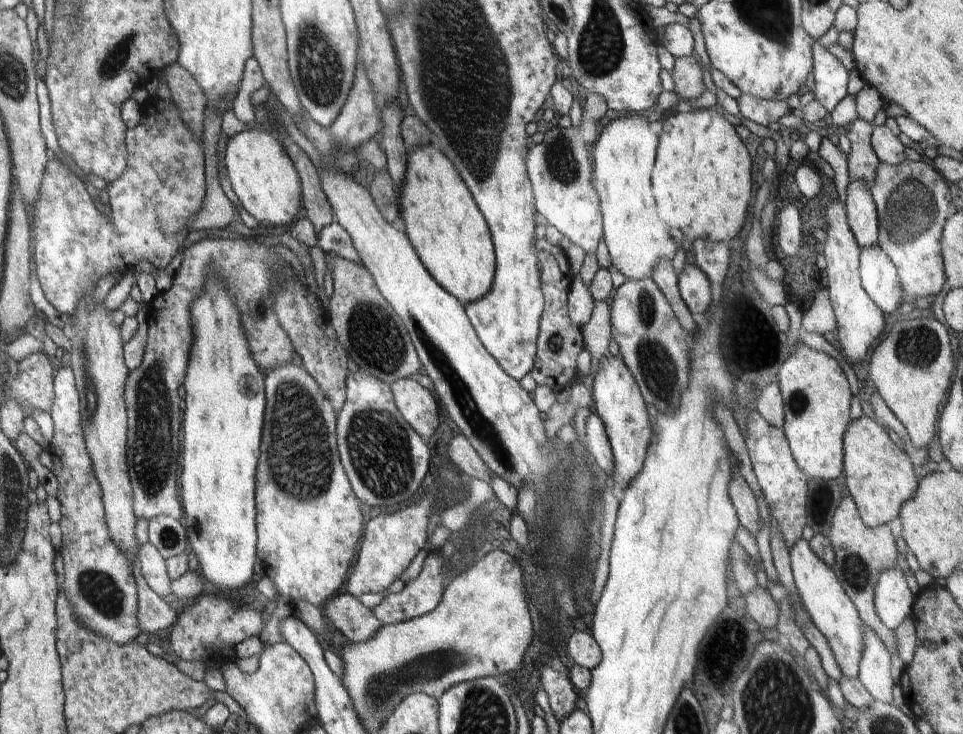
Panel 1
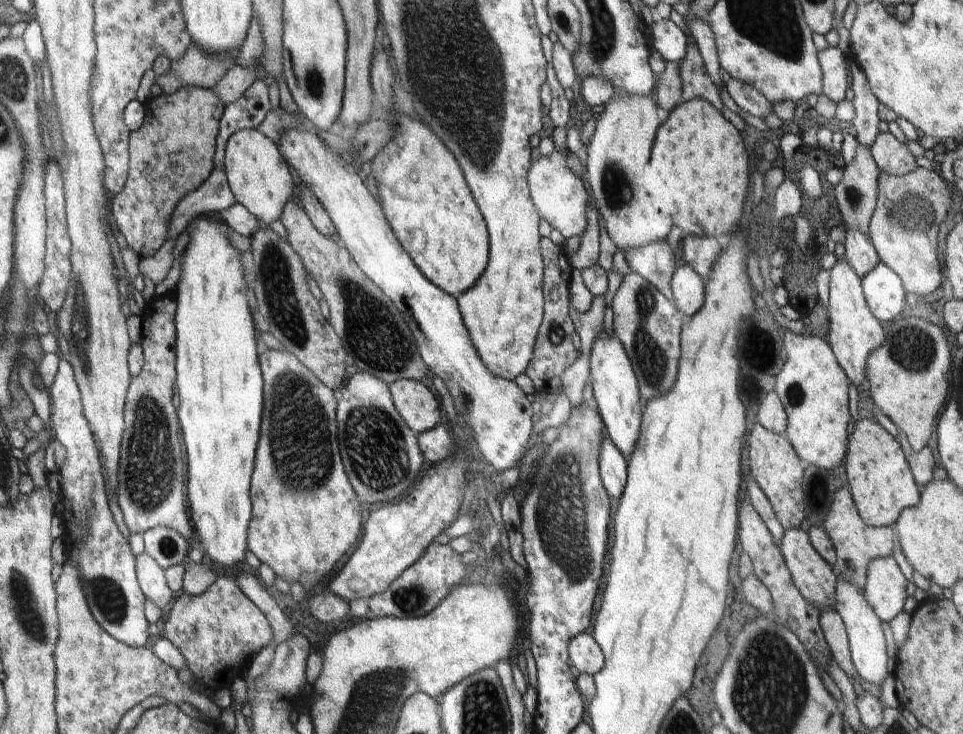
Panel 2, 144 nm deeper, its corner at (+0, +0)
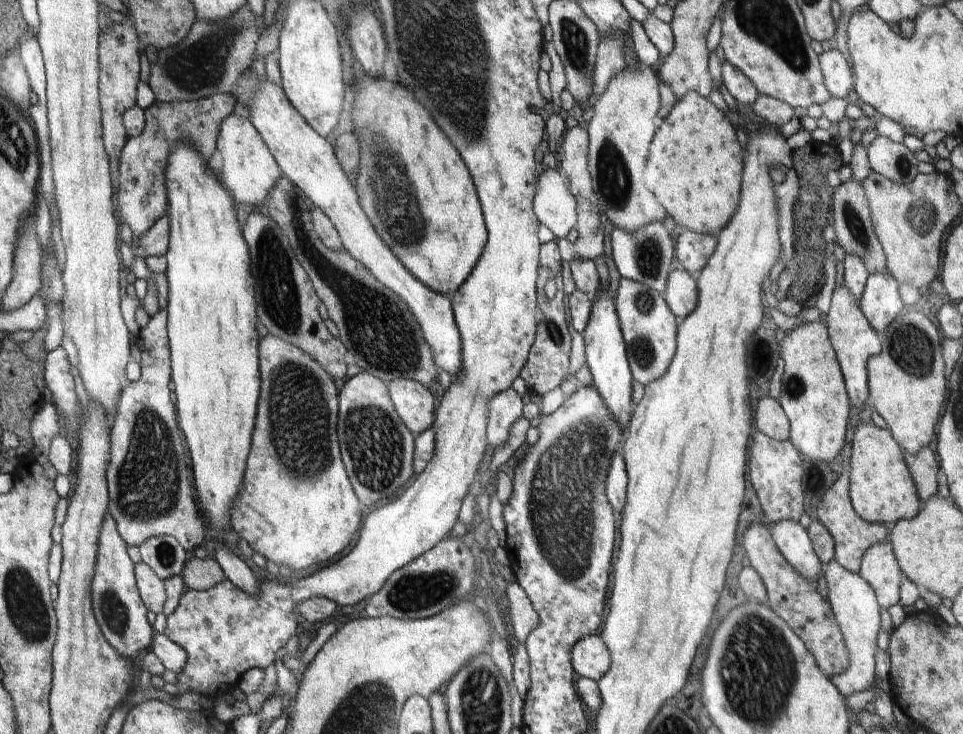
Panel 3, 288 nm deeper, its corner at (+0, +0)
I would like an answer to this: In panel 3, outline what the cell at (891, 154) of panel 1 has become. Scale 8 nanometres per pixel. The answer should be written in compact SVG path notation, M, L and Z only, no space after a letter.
M877 136L867 146L869 170L897 184L909 184L919 172L917 162L921 156L909 152L903 144L893 144L891 140Z

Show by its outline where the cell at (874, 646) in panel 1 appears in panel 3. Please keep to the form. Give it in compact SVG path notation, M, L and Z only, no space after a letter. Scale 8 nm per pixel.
M835 560L825 564L825 588L827 588L827 604L833 612L833 620L843 636L843 644L847 650L847 672L841 676L829 678L829 682L835 686L835 690L843 696L849 696L859 690L867 690L869 684L873 684L875 678L875 654L879 650L877 646L877 634L881 630L881 616L879 616L879 606L875 600L875 594L871 592L869 584L859 576L843 570Z

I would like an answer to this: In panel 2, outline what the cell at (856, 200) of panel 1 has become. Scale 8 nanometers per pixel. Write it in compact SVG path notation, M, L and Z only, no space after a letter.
M845 230L845 232L847 232L845 246L841 248L843 258L855 270L855 274L859 278L863 278L879 264L879 256L877 256L869 236L865 236L859 230Z

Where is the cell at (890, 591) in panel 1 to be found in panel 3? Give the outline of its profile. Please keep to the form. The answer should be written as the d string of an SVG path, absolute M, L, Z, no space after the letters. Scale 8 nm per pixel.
M891 542L875 544L865 550L859 576L869 584L879 608L889 610L891 606L899 604L899 586L903 574L893 556Z

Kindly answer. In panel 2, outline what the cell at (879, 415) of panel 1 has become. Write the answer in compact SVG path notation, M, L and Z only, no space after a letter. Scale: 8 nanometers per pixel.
M901 432L895 436L895 440L897 440L897 444L901 446L901 450L903 450L903 454L905 454L905 460L907 460L907 464L909 464L909 470L911 470L911 474L913 474L915 484L917 484L919 488L925 488L929 482L933 482L931 470L935 468L935 464L933 464L931 450L929 450L929 448L923 448L921 452L911 450L911 446L909 446L909 442L907 442L907 436L901 434Z

